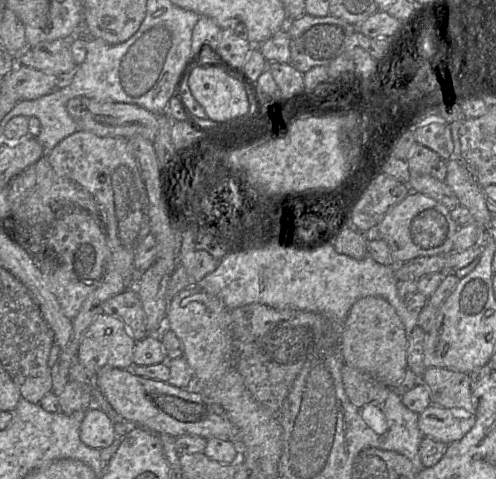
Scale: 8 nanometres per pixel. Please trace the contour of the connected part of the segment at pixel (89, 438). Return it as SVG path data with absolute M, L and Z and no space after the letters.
M96 406L86 410L79 432L86 445L97 449L110 446L116 438L113 419Z

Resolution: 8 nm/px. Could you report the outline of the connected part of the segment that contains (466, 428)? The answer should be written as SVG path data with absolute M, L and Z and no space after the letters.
M431 403L423 412L419 414L418 426L424 436L429 436L446 445L462 439L474 426L476 417L468 414L464 409L456 410L455 415L449 408L444 408Z

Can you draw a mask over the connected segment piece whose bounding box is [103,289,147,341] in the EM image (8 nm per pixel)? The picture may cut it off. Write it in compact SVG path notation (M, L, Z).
M127 289L108 299L103 313L119 318L136 341L147 336L146 315L135 289Z

